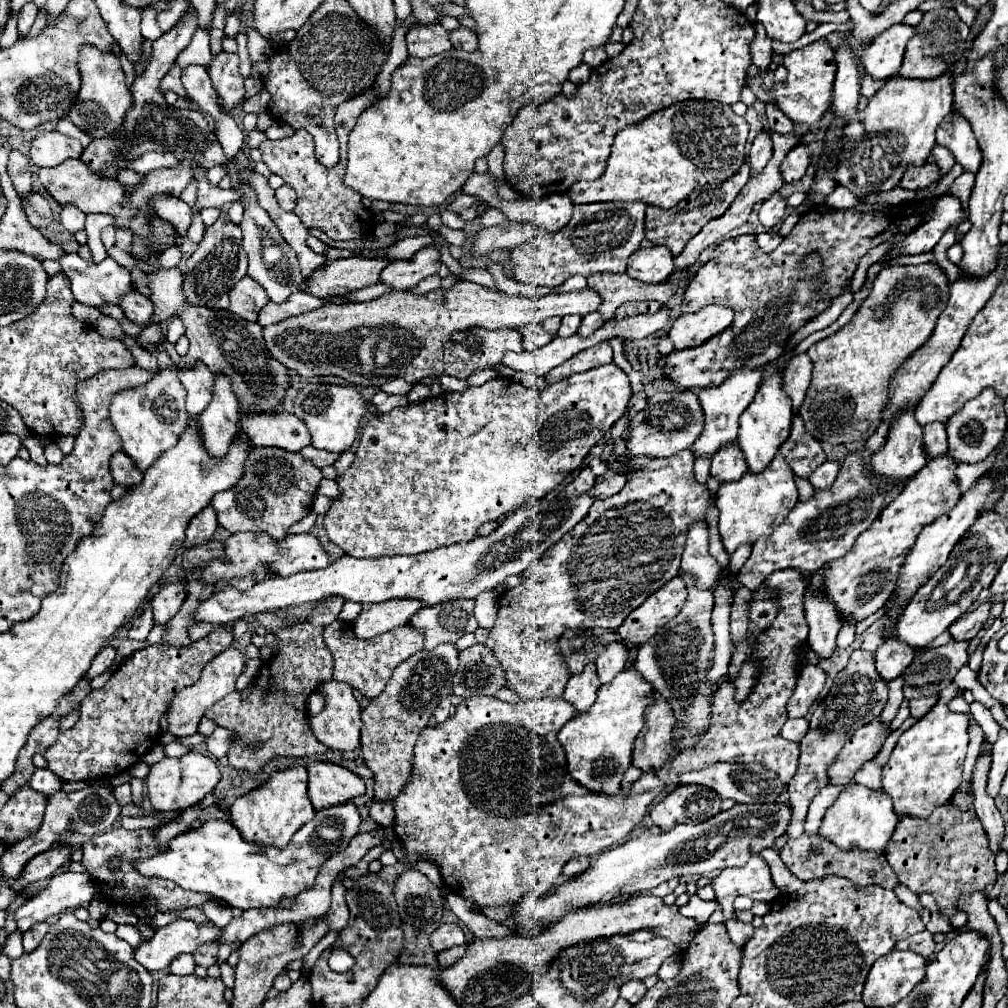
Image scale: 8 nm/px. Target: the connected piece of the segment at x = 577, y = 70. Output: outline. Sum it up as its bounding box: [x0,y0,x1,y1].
[570,63,592,83]

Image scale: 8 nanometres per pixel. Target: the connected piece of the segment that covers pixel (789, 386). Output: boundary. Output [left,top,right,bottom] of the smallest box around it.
[782,353,812,411]

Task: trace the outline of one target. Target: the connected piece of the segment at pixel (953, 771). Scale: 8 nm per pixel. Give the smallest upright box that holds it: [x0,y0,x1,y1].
[882,682,968,817]

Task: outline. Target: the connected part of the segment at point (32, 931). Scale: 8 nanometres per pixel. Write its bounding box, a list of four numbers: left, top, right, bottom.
[22,921,50,951]

